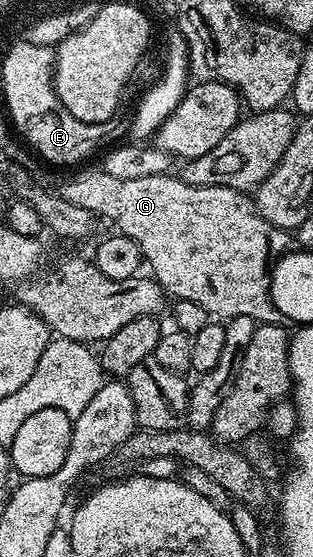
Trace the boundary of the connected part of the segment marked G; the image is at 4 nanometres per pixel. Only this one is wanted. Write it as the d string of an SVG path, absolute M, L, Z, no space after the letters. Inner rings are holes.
M101 168L94 170L79 169L71 182L66 182L60 187L60 193L64 200L68 200L73 206L80 208L88 208L88 212L92 212L99 219L107 218L110 222L115 222L117 233L128 236L132 240L136 240L136 244L140 248L145 265L150 266L149 273L155 282L166 291L171 299L192 300L195 304L200 304L205 308L211 316L217 316L222 320L229 320L236 316L252 316L255 323L277 323L280 315L277 308L270 298L270 275L272 267L272 257L270 258L270 234L272 235L272 227L266 222L264 216L254 205L253 201L243 191L233 190L227 186L193 186L182 181L181 177L175 176L173 173L161 174L160 176L140 176L140 180L116 180L116 176L108 176L108 172L104 172Z

